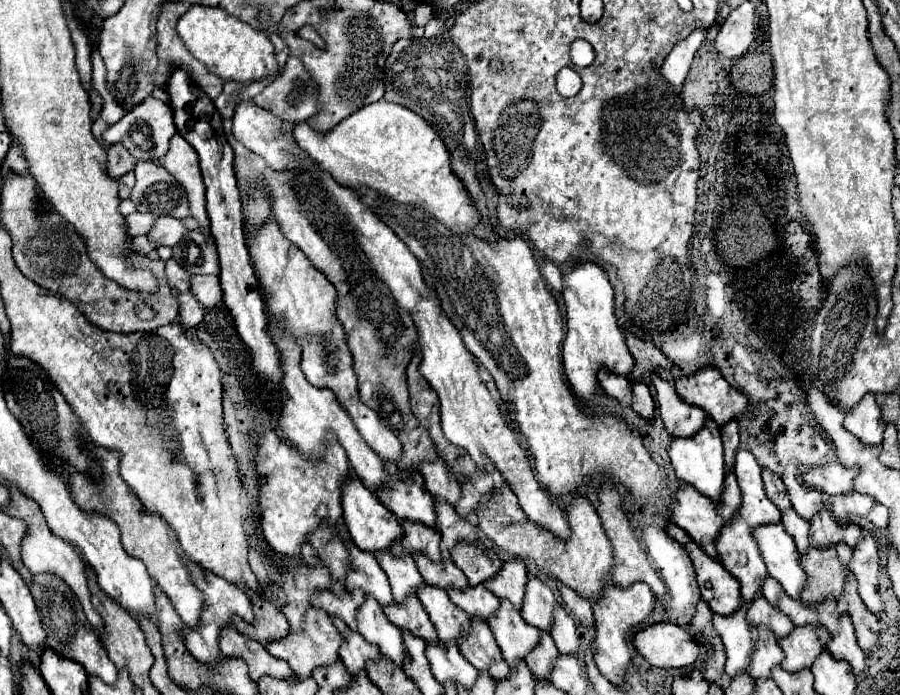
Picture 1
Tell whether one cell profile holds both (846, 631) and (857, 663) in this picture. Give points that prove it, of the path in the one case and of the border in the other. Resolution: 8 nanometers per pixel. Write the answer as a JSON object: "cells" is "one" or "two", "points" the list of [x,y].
{"cells":"one","points":[[850,647]]}

